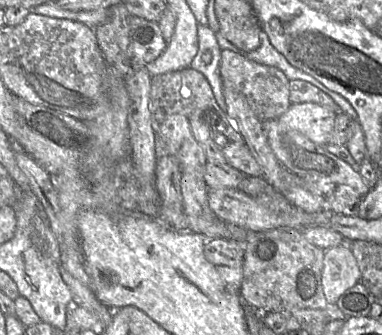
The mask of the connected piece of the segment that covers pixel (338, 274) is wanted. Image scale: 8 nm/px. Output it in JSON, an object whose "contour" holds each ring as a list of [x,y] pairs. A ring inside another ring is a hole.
{"contour":[[[342,243],[325,250],[321,283],[328,304],[337,303],[340,296],[360,282],[360,279],[361,272],[349,243]]]}

